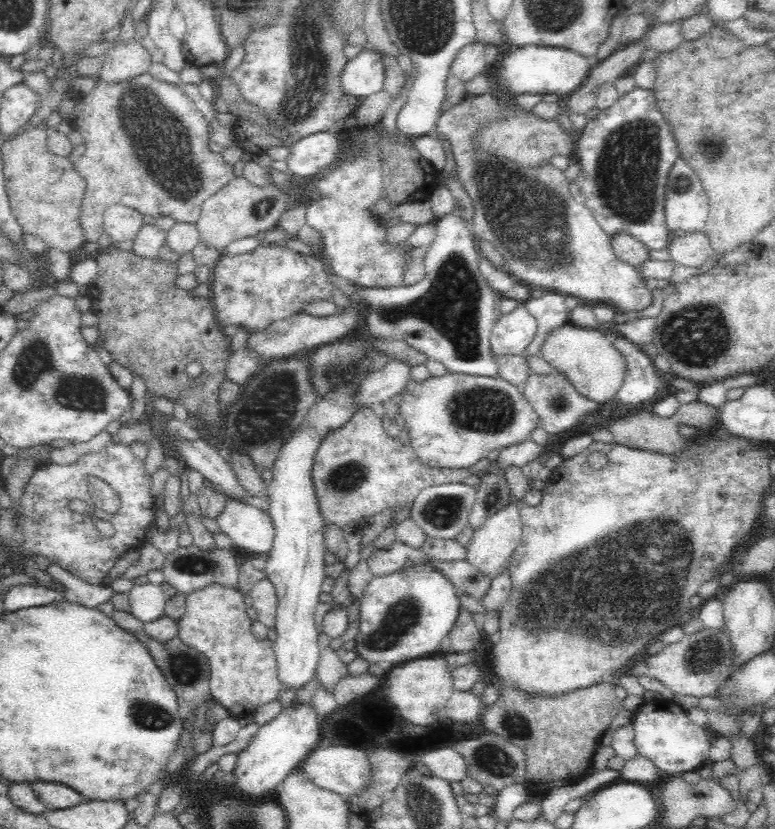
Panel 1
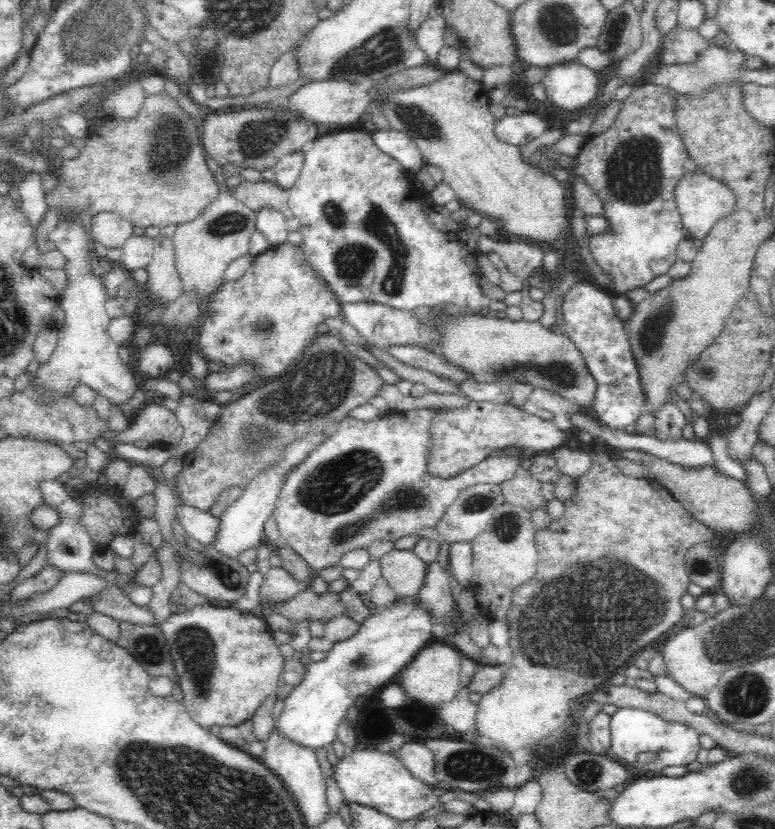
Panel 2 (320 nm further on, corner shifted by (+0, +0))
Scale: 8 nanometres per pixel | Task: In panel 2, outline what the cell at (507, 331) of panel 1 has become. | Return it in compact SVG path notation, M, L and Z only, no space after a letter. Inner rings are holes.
M395 345L384 349L389 355L396 360L404 362L422 370L428 370L438 376L446 377L454 381L454 383L462 383L469 376L456 366L451 366L446 360L443 360L437 354L427 352L422 347L416 345Z

